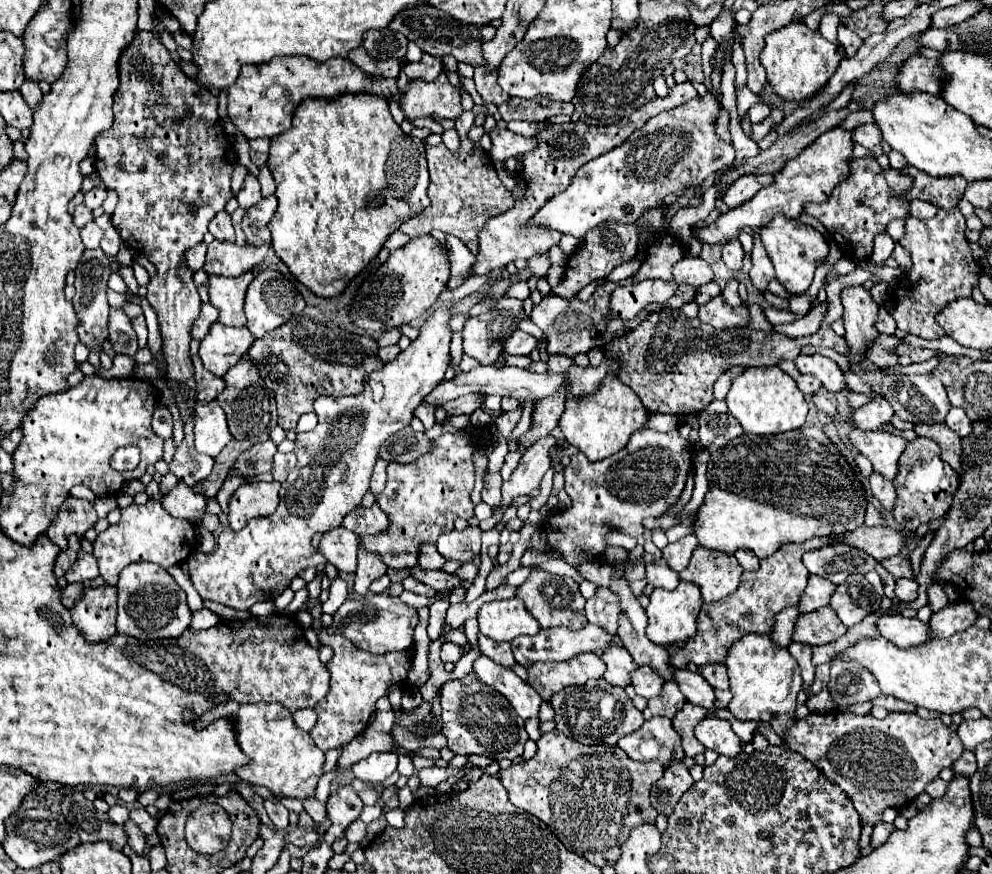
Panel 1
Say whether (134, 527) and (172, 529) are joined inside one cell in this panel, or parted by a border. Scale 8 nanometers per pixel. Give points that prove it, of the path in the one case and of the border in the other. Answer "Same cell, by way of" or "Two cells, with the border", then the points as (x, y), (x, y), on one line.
Same cell, by way of (153, 538)

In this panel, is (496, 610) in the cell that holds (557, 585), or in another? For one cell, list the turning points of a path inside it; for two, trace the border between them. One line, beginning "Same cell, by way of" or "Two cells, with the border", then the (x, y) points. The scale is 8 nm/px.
Two cells, with the border (515, 597), (523, 600), (528, 612), (538, 620), (541, 628)

